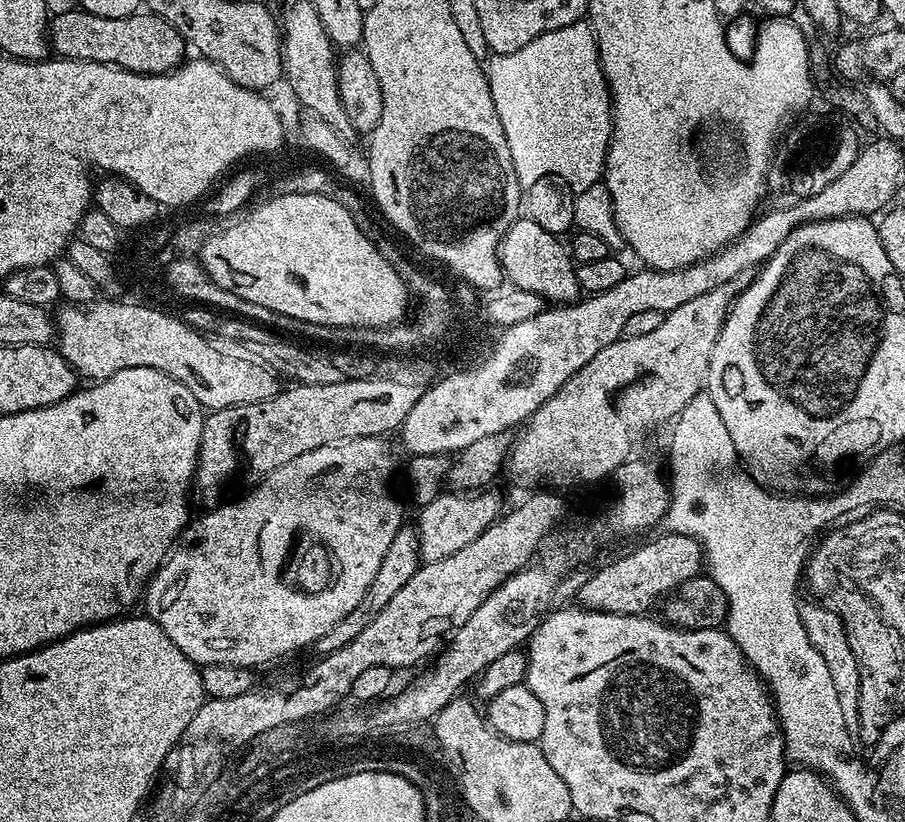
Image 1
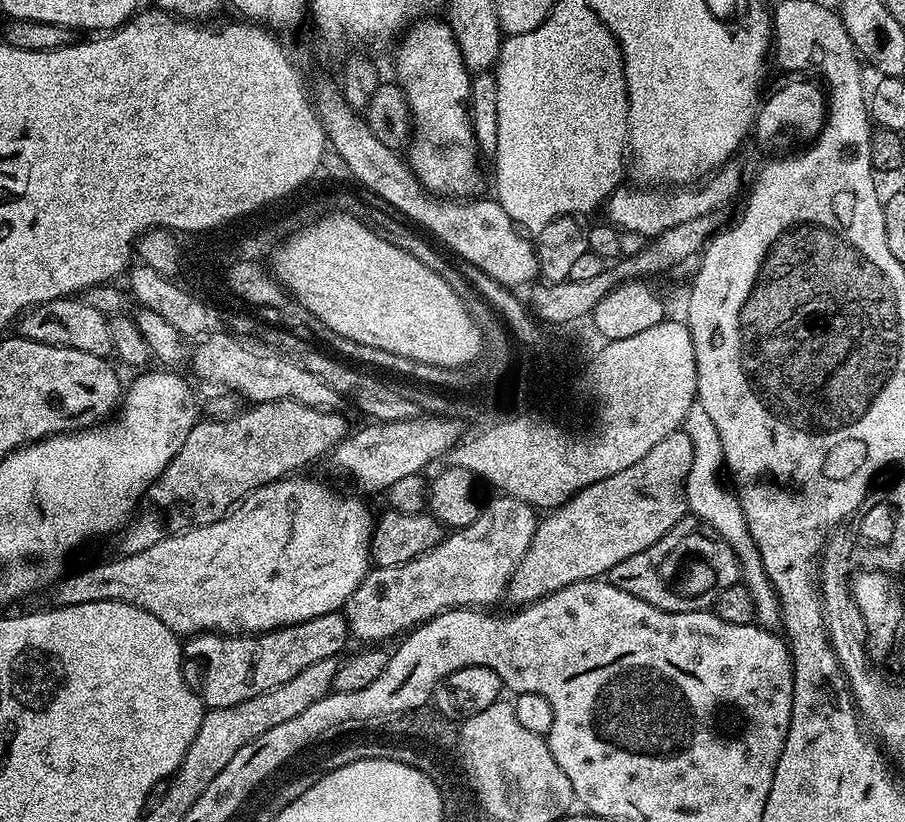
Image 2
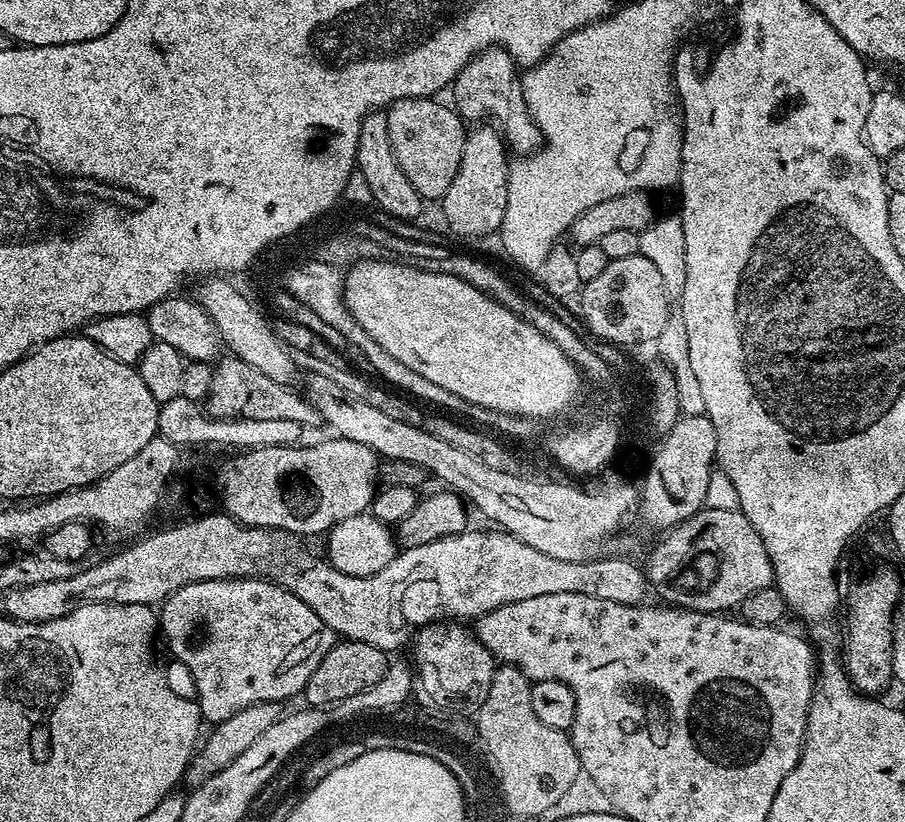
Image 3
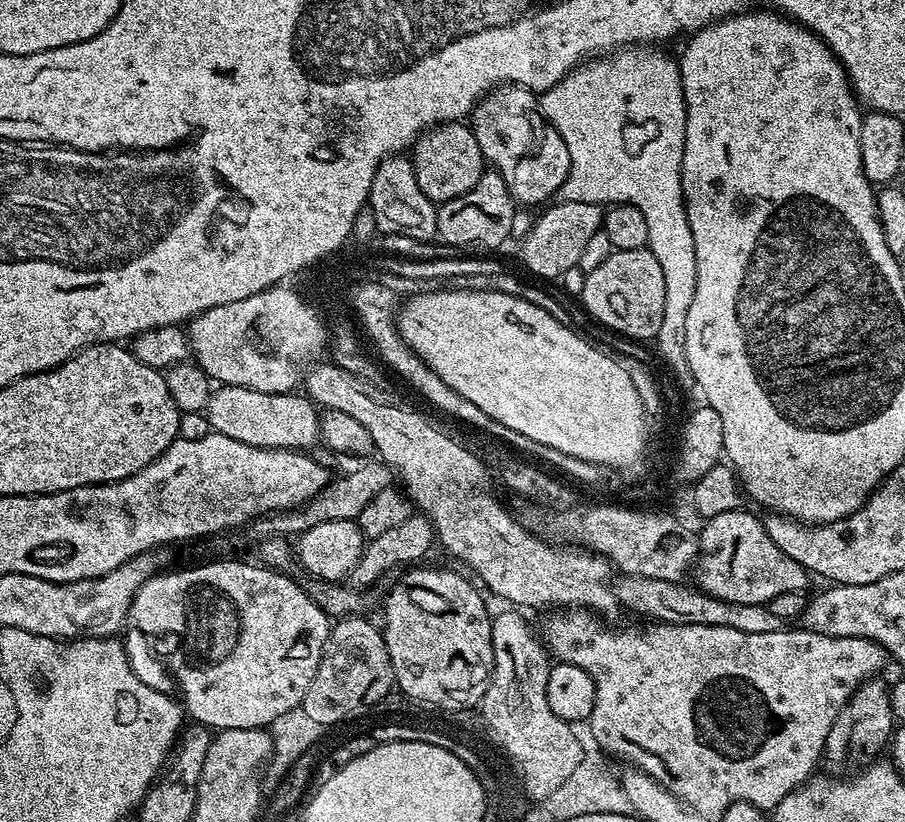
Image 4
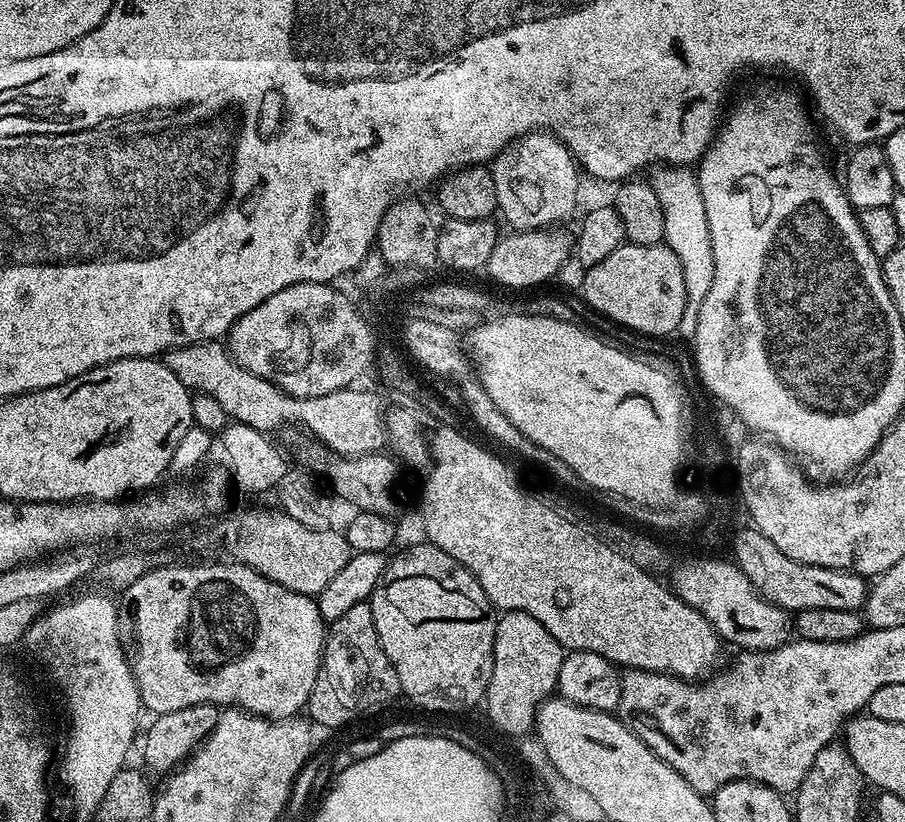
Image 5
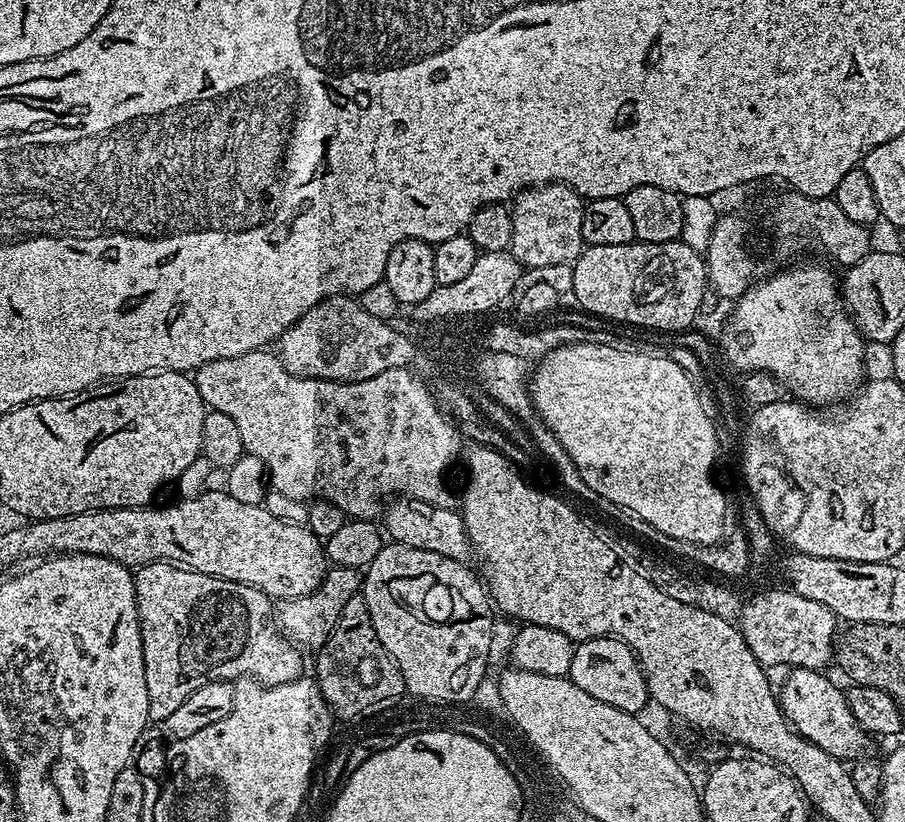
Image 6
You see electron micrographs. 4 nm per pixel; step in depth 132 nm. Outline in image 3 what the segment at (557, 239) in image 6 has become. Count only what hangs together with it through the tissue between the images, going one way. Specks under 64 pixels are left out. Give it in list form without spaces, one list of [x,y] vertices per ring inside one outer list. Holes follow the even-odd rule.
[[[483,48],[472,57],[465,68],[456,75],[450,85],[450,93],[456,101],[454,107],[465,122],[487,122],[504,137],[505,145],[517,157],[535,152],[541,145],[541,132],[524,104],[518,65],[505,48]],[[516,151],[516,152],[515,152]]]

